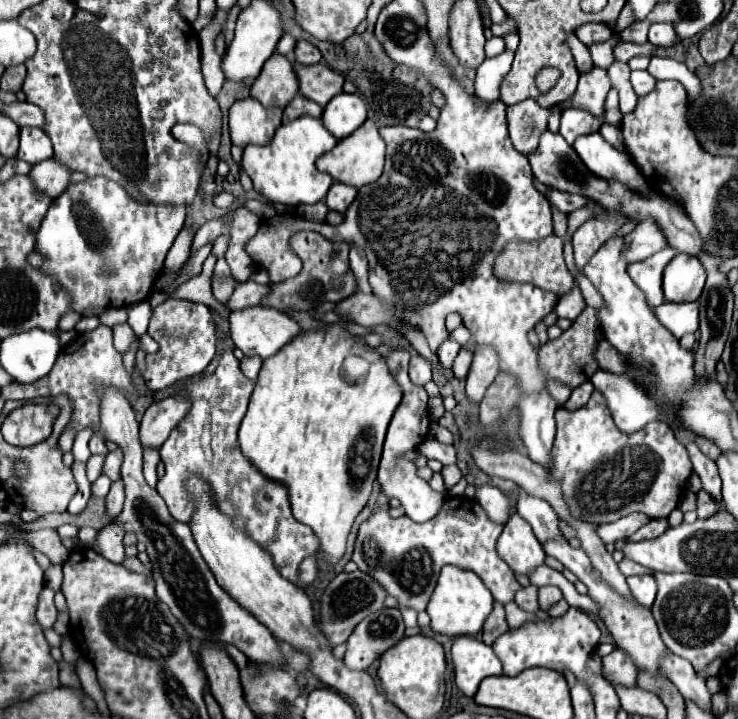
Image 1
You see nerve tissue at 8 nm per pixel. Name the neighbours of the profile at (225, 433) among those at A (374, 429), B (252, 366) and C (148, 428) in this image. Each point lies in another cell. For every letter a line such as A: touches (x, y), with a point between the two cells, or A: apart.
A: touches (271, 478)
B: touches (244, 373)
C: touches (182, 419)

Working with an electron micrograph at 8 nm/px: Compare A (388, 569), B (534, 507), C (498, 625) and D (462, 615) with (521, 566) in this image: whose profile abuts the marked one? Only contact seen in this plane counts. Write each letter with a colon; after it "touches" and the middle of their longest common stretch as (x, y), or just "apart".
A: touches (498, 554)
B: touches (530, 526)
C: apart
D: apart

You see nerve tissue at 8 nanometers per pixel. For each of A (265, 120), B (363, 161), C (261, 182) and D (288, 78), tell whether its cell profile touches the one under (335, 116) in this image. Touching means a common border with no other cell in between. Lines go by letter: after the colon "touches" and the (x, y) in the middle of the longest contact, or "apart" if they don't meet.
A: apart
B: touches (354, 130)
C: touches (328, 129)
D: apart

